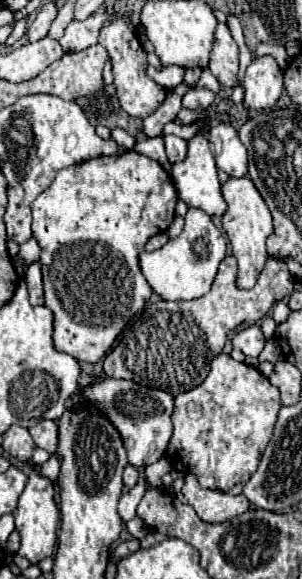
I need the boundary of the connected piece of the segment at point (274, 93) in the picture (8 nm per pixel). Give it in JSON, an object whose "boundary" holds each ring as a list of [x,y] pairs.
{"boundary":[[[254,57],[244,77],[244,107],[246,109],[272,109],[282,95],[282,71],[274,57]]]}

